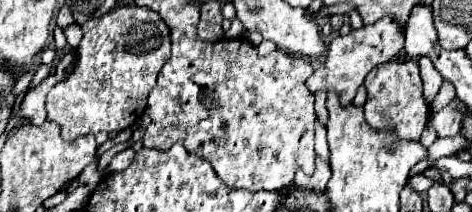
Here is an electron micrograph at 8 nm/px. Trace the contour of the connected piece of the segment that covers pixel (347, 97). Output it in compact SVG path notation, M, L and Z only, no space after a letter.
M391 17L379 19L373 25L363 25L361 29L351 29L349 35L345 35L345 37L337 35L331 41L327 59L307 79L307 89L311 93L335 91L339 95L339 99L341 99L341 105L347 107L353 101L357 89L363 85L363 79L365 79L367 71L371 71L373 67L377 67L377 65L381 65L385 61L395 59L401 49L403 49L403 33L397 29L395 19L391 19Z

